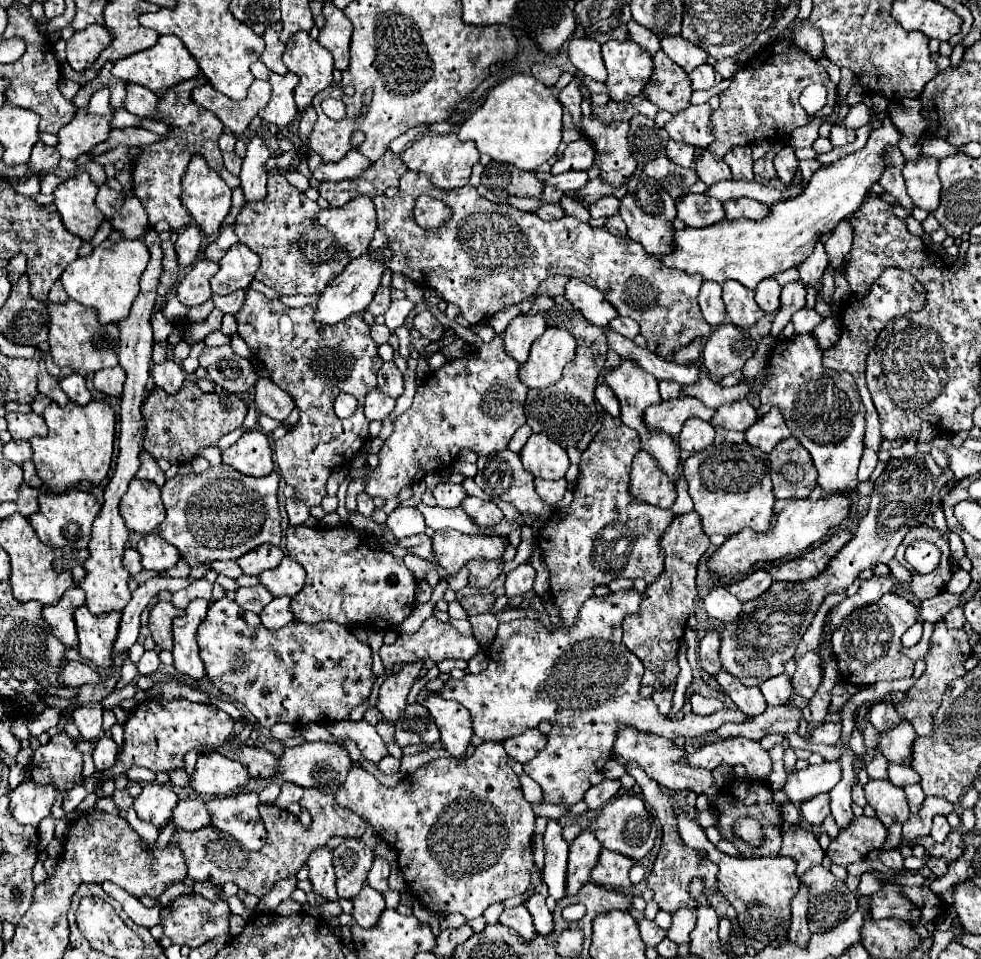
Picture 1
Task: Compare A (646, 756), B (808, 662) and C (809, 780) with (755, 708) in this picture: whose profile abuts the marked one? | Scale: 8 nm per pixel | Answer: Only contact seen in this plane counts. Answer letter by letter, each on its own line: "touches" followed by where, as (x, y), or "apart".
A: apart
B: apart
C: apart

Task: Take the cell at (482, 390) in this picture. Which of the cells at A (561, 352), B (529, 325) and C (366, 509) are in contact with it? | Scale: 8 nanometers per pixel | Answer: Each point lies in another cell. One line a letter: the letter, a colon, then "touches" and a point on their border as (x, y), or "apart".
A: touches (520, 379)
B: touches (507, 352)
C: touches (368, 493)

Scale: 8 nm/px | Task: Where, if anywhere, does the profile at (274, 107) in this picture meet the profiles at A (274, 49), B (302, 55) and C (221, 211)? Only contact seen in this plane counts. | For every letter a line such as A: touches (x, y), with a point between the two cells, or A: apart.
A: touches (270, 69)
B: touches (294, 89)
C: apart

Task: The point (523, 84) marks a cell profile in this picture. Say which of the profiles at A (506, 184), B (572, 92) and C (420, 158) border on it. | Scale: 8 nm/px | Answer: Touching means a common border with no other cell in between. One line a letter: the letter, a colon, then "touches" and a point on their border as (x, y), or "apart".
A: touches (514, 165)
B: touches (560, 102)
C: touches (467, 140)

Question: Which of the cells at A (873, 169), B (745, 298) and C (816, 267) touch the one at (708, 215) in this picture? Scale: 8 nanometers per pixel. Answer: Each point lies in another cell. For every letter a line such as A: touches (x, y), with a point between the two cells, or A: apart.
A: touches (705, 226)
B: apart
C: apart

